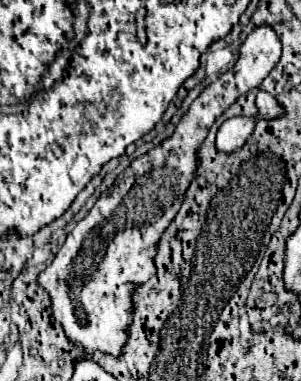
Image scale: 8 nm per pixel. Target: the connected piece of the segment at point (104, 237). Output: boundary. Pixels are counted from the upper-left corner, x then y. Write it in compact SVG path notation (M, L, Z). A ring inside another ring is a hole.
M260 26L248 34L234 68L202 90L168 140L132 160L116 178L116 184L102 192L94 208L68 234L54 262L38 276L40 286L50 294L54 318L62 324L68 340L88 356L96 350L114 358L124 352L128 340L126 328L132 324L132 294L156 274L154 256L158 242L184 202L184 194L198 168L200 144L216 118L238 96L258 86L270 74L280 60L280 48L280 38L270 26ZM102 242L106 248L96 248Z

